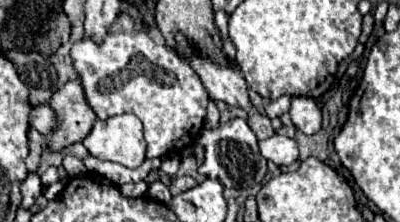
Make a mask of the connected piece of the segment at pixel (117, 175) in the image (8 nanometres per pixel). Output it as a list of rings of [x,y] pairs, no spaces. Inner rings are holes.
[[[87,155],[85,157],[85,167],[91,171],[91,173],[97,173],[97,175],[103,175],[107,179],[111,179],[115,185],[125,185],[125,183],[137,183],[141,179],[147,177],[149,171],[157,169],[159,167],[159,161],[157,159],[147,159],[141,167],[137,169],[127,169],[119,163],[107,163],[107,161],[101,161],[93,155]]]

